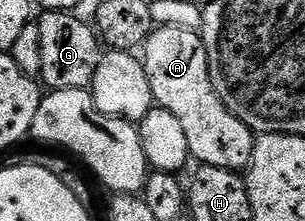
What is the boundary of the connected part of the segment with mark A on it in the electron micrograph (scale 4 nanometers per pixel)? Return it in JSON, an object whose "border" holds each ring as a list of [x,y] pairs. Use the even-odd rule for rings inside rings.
{"border":[[[168,24],[165,28],[160,26],[153,27],[152,32],[148,35],[148,41],[145,42],[142,49],[142,59],[144,61],[144,69],[146,70],[146,78],[150,78],[150,90],[152,91],[152,99],[157,105],[166,110],[170,110],[170,114],[174,114],[174,118],[178,118],[182,130],[186,133],[186,142],[190,146],[190,157],[197,165],[205,164],[206,166],[218,166],[222,170],[230,170],[231,172],[243,173],[248,167],[248,163],[252,160],[252,151],[256,145],[256,136],[251,128],[246,127],[238,118],[234,118],[234,114],[230,114],[230,110],[226,110],[226,106],[222,102],[222,98],[218,98],[218,94],[214,90],[214,86],[210,82],[210,70],[208,69],[208,59],[206,58],[206,46],[202,42],[199,31],[188,28],[179,28],[176,24]]]}

